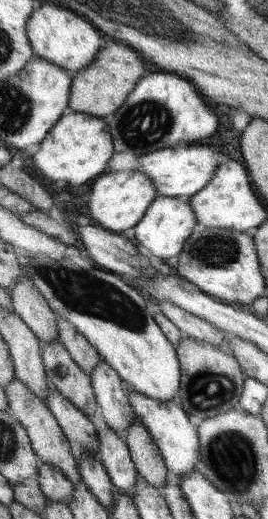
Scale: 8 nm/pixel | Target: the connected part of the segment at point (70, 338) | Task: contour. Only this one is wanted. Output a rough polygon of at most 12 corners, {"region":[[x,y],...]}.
{"region":[[55,316],[59,341],[84,373],[101,359],[97,349],[69,321]]}

